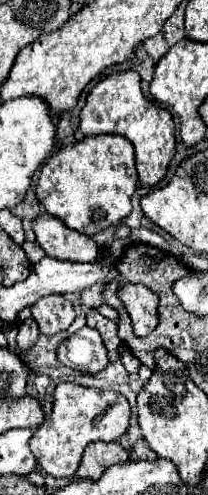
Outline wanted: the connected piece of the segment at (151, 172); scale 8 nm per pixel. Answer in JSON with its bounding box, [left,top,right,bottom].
[80,71,176,187]

